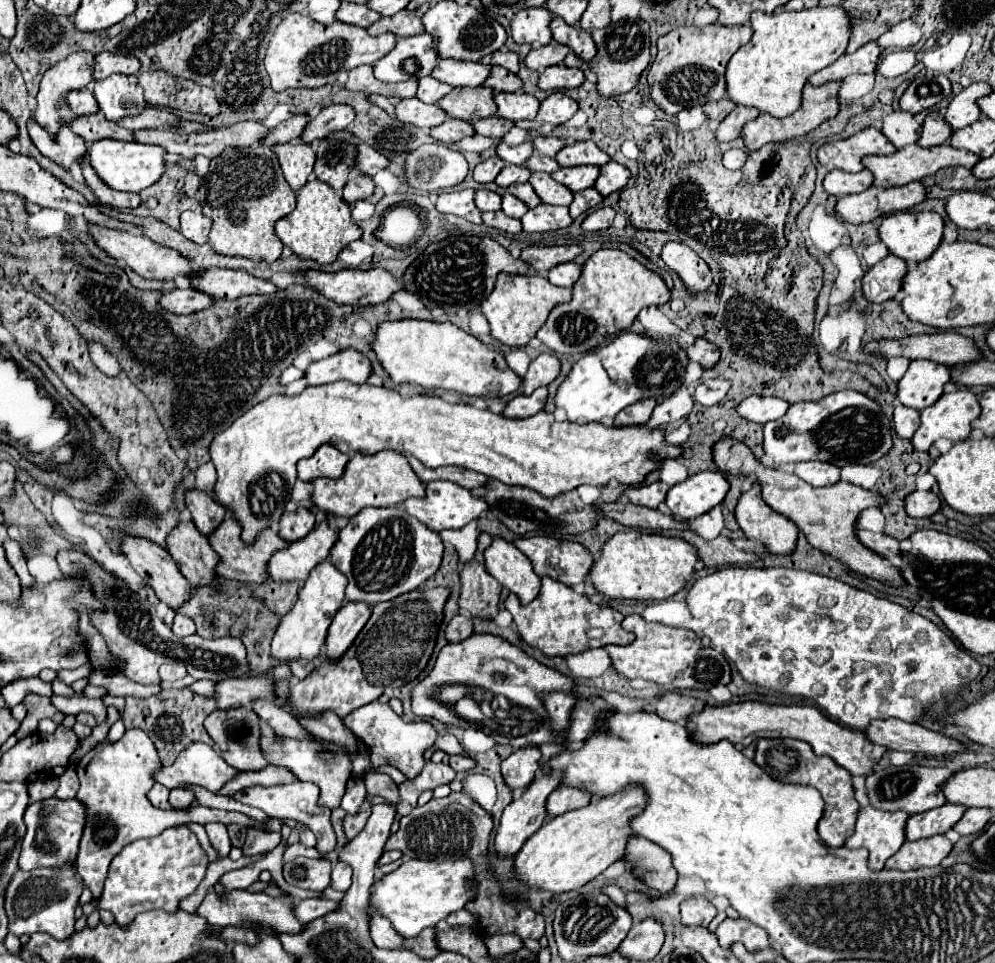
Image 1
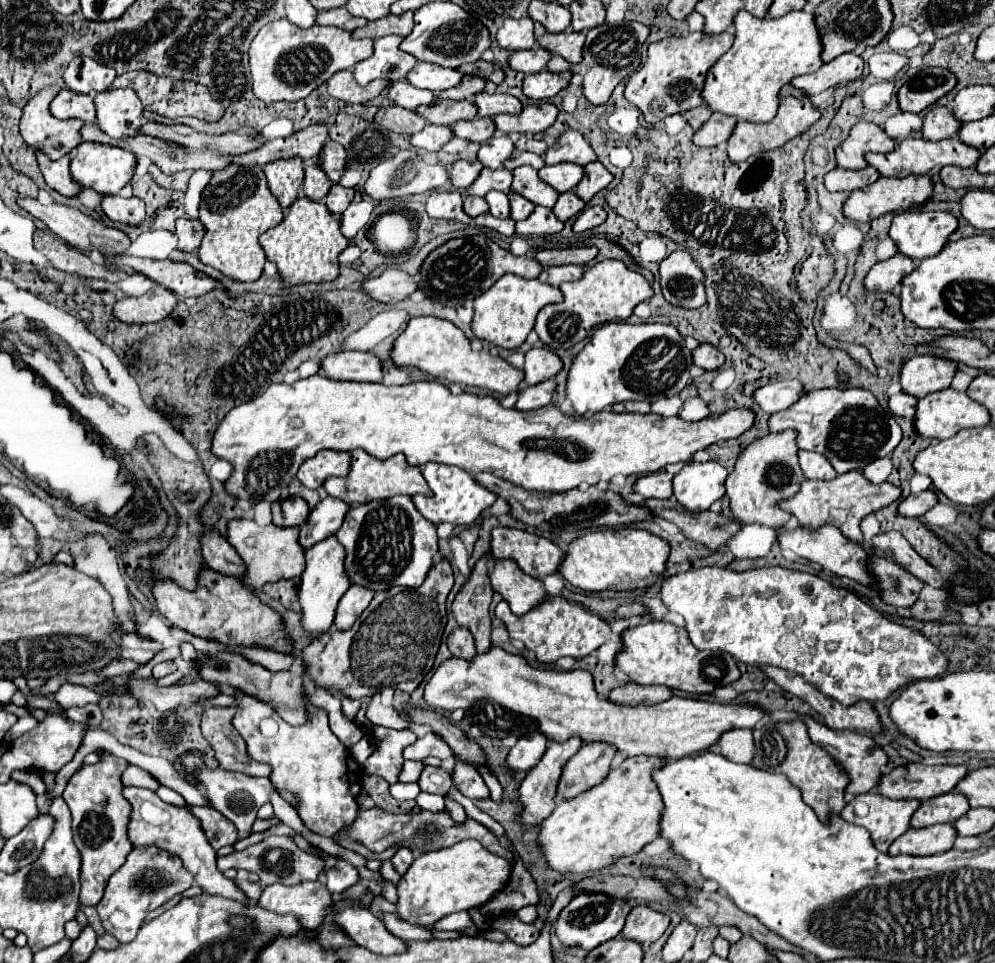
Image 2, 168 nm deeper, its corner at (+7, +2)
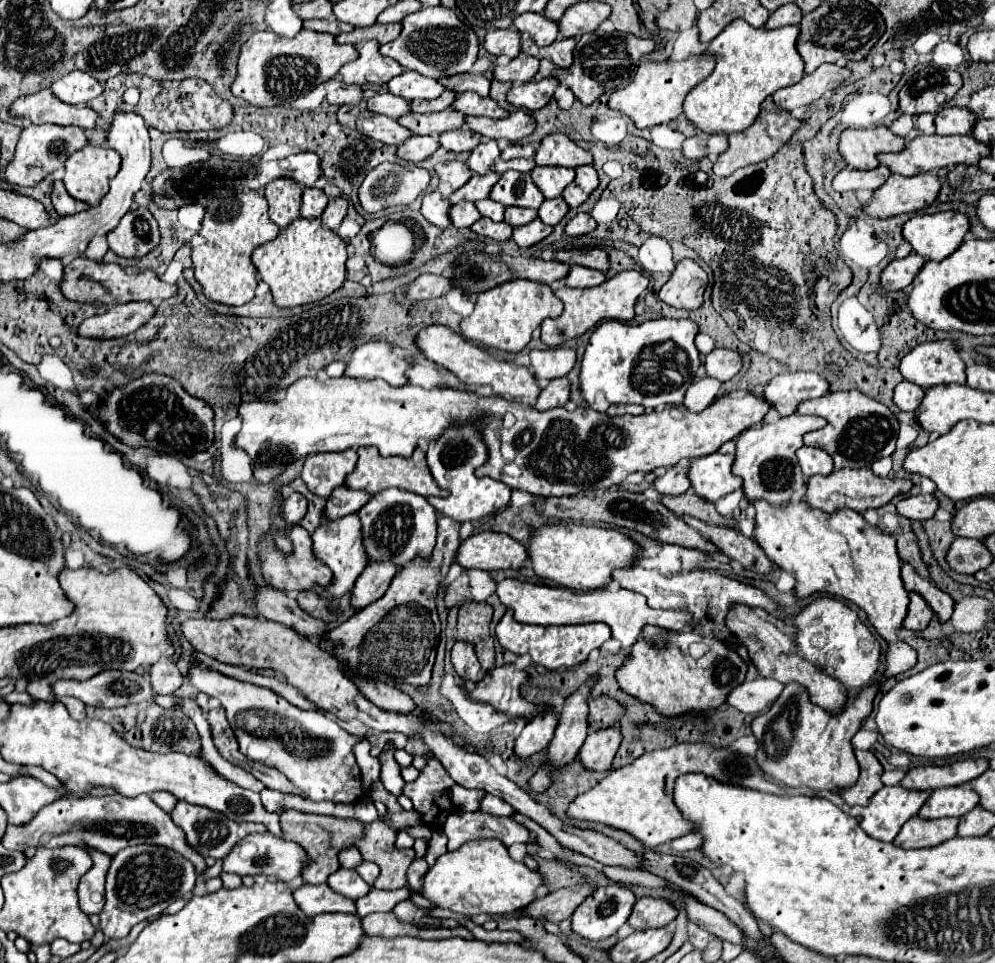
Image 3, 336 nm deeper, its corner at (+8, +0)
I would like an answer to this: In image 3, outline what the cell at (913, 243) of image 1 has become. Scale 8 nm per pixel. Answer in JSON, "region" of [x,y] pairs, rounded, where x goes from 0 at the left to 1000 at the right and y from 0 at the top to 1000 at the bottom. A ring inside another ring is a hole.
{"region":[[[949,219],[913,227],[907,244],[917,254],[917,261],[931,271],[947,271],[965,256],[973,236],[975,232],[969,221]]]}

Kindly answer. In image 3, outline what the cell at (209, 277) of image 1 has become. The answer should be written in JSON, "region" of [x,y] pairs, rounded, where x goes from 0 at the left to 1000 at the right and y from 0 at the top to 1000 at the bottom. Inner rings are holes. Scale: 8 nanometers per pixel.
{"region":[[[78,267],[72,273],[64,277],[64,292],[60,294],[62,304],[68,310],[76,313],[88,313],[88,315],[111,315],[111,313],[163,313],[169,308],[175,308],[179,304],[177,294],[167,294],[161,290],[161,286],[153,279],[145,279],[137,286],[129,286],[119,273],[98,273],[90,271],[86,267]]]}

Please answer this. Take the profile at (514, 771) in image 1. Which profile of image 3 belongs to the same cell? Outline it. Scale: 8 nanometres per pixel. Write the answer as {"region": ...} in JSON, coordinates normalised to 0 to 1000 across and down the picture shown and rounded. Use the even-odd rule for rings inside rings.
{"region":[[[559,738],[539,742],[535,749],[531,749],[527,759],[519,767],[519,774],[517,774],[519,786],[521,788],[531,788],[533,784],[549,778],[549,774],[553,772],[555,763],[557,763],[559,751],[561,751],[561,740]]]}

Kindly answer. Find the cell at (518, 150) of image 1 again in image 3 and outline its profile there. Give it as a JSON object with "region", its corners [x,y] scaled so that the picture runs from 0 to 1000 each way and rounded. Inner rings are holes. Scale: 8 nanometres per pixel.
{"region":[[[490,146],[490,148],[482,148],[474,159],[472,165],[468,167],[468,171],[474,175],[474,180],[490,180],[496,165],[503,163],[503,155],[498,146]]]}

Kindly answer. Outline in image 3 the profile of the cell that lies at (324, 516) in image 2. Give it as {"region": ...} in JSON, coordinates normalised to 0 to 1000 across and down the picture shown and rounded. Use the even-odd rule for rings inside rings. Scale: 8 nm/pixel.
{"region":[[[338,506],[338,510],[332,512],[328,529],[326,529],[326,537],[336,541],[340,537],[348,537],[358,533],[366,522],[370,522],[372,514],[368,510],[354,510],[350,506]]]}

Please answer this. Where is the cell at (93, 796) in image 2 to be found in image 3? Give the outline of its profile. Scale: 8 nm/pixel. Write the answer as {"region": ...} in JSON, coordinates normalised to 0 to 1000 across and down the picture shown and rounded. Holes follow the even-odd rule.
{"region":[[[86,880],[86,882],[88,882],[88,888],[92,890],[94,898],[80,913],[78,931],[80,931],[80,944],[86,950],[92,950],[92,948],[101,948],[105,942],[105,917],[107,917],[107,907],[111,902],[113,890],[98,882],[92,882],[92,880]]]}

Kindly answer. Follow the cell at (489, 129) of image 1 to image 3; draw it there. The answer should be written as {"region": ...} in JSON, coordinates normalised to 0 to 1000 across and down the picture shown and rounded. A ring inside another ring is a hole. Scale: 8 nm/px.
{"region":[[[458,134],[458,136],[448,136],[442,140],[442,151],[450,157],[474,157],[482,148],[484,140],[472,134]]]}

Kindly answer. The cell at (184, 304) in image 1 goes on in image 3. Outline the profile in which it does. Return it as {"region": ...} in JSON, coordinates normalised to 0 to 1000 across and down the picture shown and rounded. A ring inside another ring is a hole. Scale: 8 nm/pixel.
{"region":[[[129,313],[121,315],[115,321],[109,321],[103,327],[88,329],[80,340],[78,346],[84,350],[125,350],[141,342],[153,327],[157,325],[157,317],[151,313]]]}

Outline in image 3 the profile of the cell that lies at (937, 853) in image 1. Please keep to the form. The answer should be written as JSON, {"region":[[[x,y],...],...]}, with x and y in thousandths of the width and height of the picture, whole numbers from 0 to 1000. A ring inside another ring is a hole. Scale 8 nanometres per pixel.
{"region":[[[919,846],[905,861],[903,869],[898,871],[898,877],[905,882],[939,880],[939,877],[945,877],[945,875],[961,869],[961,857],[963,857],[961,848],[929,853]]]}

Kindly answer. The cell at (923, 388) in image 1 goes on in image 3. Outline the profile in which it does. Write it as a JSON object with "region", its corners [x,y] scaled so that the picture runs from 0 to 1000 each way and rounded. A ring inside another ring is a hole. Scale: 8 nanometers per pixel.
{"region":[[[933,354],[917,362],[905,377],[911,396],[933,404],[945,398],[971,398],[971,381],[957,354]]]}

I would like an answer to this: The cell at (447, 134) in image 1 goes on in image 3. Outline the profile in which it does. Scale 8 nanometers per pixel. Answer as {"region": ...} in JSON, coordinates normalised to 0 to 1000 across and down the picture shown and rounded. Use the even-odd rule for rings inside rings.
{"region":[[[414,140],[410,146],[406,146],[400,153],[400,163],[406,167],[422,169],[422,167],[430,165],[440,153],[442,153],[440,144],[436,144],[432,140]]]}

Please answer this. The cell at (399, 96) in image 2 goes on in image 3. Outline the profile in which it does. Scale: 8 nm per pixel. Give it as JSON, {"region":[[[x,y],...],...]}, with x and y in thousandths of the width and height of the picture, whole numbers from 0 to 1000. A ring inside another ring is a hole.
{"region":[[[380,97],[374,103],[370,103],[370,113],[374,117],[382,117],[382,119],[390,119],[394,124],[402,124],[404,119],[412,117],[412,105],[394,97]]]}

